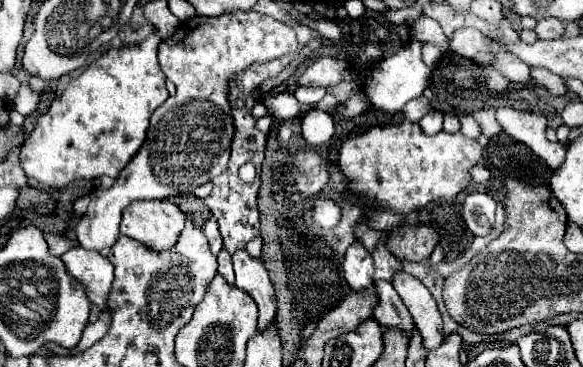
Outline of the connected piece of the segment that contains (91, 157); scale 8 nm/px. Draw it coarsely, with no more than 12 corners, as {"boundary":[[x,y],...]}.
{"boundary":[[159,36],[105,52],[21,146],[49,188],[111,176],[169,92]]}

